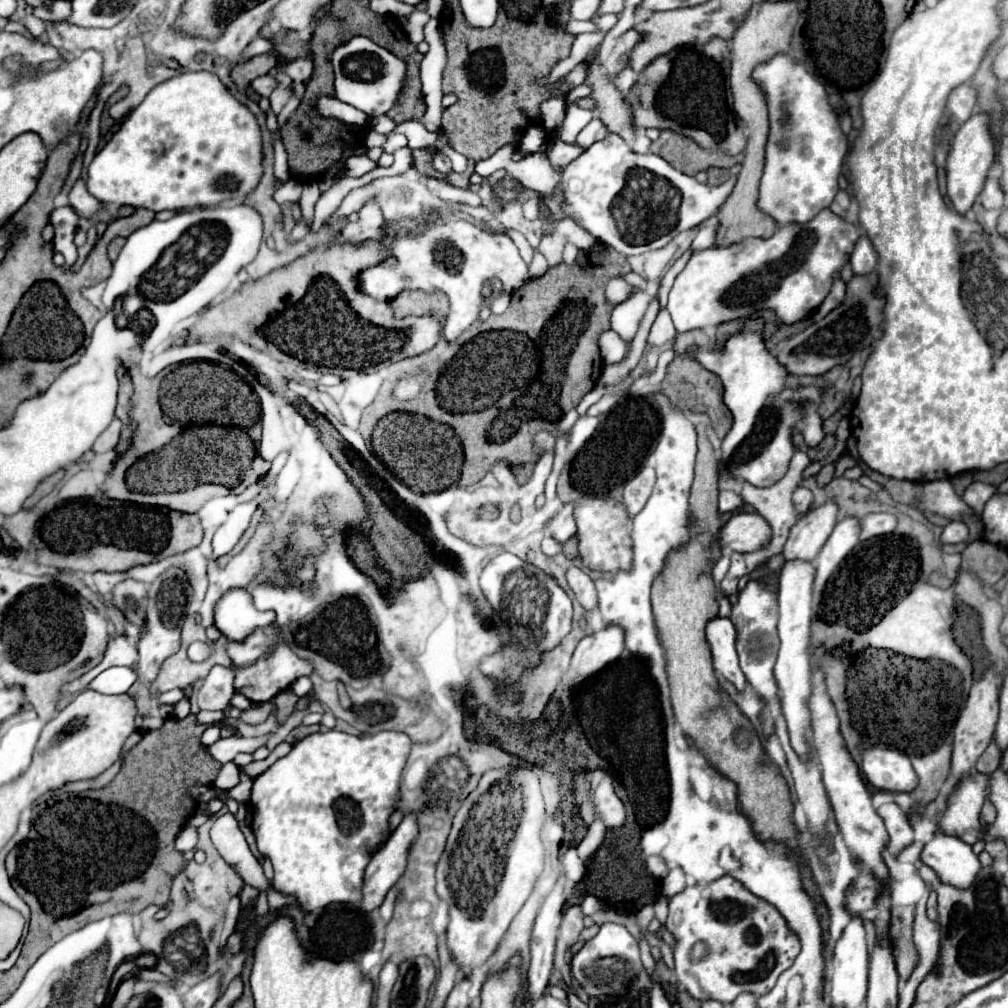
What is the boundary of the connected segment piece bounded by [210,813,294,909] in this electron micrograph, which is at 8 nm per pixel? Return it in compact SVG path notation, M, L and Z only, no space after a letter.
M230 813L220 815L210 829L210 837L212 837L212 843L218 849L218 853L224 857L224 861L234 867L234 871L244 879L246 885L252 885L260 891L262 889L268 891L270 909L278 909L278 907L294 903L294 901L290 901L290 897L282 897L282 893L274 893L274 889L268 885L268 881L262 873L262 865L250 853L248 843L244 839L234 815L230 815Z

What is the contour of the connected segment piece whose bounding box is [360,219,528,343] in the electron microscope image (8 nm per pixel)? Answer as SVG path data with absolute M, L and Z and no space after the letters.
M466 219L438 221L430 225L422 235L402 235L398 239L386 239L386 245L396 257L394 267L374 265L360 273L360 289L380 301L394 299L402 289L422 289L434 291L440 289L450 299L450 313L444 327L444 339L452 343L466 331L478 317L482 299L480 287L486 279L496 277L496 269L506 269L504 283L510 283L510 293L522 287L528 281L528 267L520 257L518 247L508 235L486 233Z

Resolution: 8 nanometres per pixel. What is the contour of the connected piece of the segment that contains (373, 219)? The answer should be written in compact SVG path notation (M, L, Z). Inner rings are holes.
M366 205L358 211L358 221L356 223L348 223L342 229L342 237L354 245L366 241L366 239L378 239L382 237L382 227L386 225L382 211L378 207Z

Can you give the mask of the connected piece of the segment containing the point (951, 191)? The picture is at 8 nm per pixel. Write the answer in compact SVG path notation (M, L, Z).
M976 113L972 115L962 127L956 131L954 141L950 145L950 153L946 159L946 179L948 179L948 197L958 213L966 213L980 191L984 189L984 181L988 175L988 169L992 167L996 159L996 143L990 131L990 115L988 113Z

